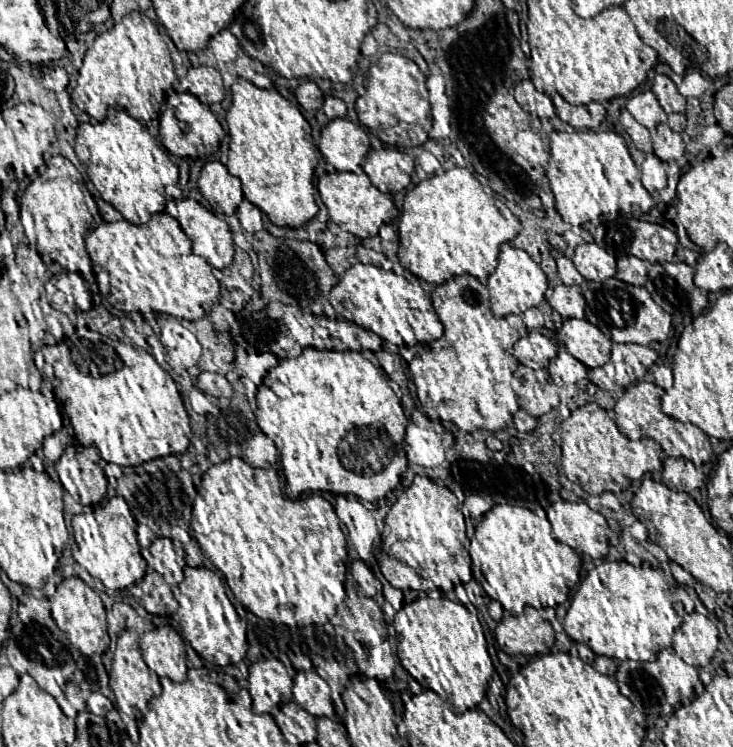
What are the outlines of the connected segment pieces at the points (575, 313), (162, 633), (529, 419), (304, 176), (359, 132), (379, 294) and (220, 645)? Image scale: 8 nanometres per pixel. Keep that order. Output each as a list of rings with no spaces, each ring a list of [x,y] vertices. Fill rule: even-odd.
[[[558,285],[554,287],[548,303],[552,305],[552,309],[556,309],[564,319],[576,317],[582,319],[584,317],[584,297],[580,293],[580,287],[568,287],[568,285]]]
[[[156,627],[140,637],[140,649],[146,665],[158,675],[168,677],[176,683],[186,681],[188,659],[182,637],[174,627]]]
[[[518,409],[516,413],[514,413],[514,427],[518,429],[518,431],[534,431],[536,429],[536,419],[532,417],[532,415],[528,415],[524,409]]]
[[[238,77],[232,85],[232,105],[226,113],[230,153],[228,173],[238,177],[242,193],[260,207],[272,223],[282,227],[300,227],[318,213],[314,201],[316,147],[312,129],[300,109],[284,99],[276,87],[260,89]]]
[[[338,117],[332,119],[318,141],[318,149],[336,171],[362,171],[362,159],[370,151],[369,135],[360,125]]]
[[[352,265],[338,285],[332,287],[328,301],[344,319],[374,331],[384,341],[396,343],[398,347],[410,343],[430,343],[440,339],[444,333],[444,325],[432,307],[432,299],[420,285],[412,285],[402,275],[374,265]]]
[[[184,567],[184,581],[180,587],[180,607],[172,617],[179,619],[182,637],[192,645],[192,649],[208,663],[226,667],[244,660],[248,645],[246,620],[238,617],[234,605],[226,597],[226,587],[222,579],[206,567]]]

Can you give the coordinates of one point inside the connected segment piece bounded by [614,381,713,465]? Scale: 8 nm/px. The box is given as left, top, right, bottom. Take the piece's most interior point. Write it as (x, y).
(639, 414)

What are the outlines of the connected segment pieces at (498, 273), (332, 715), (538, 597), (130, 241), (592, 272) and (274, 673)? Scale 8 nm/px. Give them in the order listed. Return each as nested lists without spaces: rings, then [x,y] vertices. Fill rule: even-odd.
[[[510,243],[500,247],[498,267],[488,277],[488,291],[490,291],[490,307],[496,317],[506,317],[510,313],[524,313],[530,307],[536,307],[544,301],[544,293],[548,289],[548,281],[544,271],[530,259],[524,249],[516,249]]]
[[[298,671],[294,677],[294,699],[314,717],[338,720],[328,683],[314,671]]]
[[[494,505],[484,515],[484,519],[476,526],[475,533],[470,538],[469,555],[473,579],[483,587],[491,599],[500,601],[504,611],[512,615],[522,613],[526,605],[532,605],[536,609],[555,608],[569,599],[570,591],[580,581],[580,555],[572,547],[552,537],[552,527],[548,519],[542,519],[530,509],[518,505]]]
[[[156,213],[148,223],[142,225],[134,225],[126,219],[102,223],[88,235],[86,249],[94,265],[100,293],[108,295],[108,303],[118,311],[144,313],[146,309],[156,311],[154,307],[158,307],[162,313],[172,315],[176,319],[194,321],[208,315],[220,299],[220,283],[212,275],[212,267],[206,263],[206,259],[194,255],[188,235],[182,231],[180,223],[168,213]]]
[[[596,243],[578,245],[574,265],[578,271],[582,271],[582,277],[586,281],[606,281],[616,275],[616,259]]]
[[[278,659],[252,663],[248,683],[256,713],[268,713],[274,705],[292,701],[292,675]]]

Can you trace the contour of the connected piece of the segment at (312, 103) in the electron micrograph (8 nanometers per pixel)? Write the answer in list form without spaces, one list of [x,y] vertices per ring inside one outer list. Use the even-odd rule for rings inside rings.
[[[314,81],[302,83],[302,85],[296,89],[296,99],[298,99],[298,103],[300,103],[306,111],[320,109],[322,103],[324,103],[324,95],[322,95],[320,87],[318,87]]]

